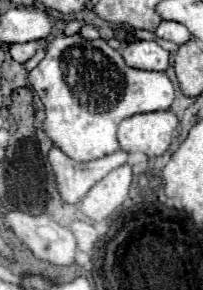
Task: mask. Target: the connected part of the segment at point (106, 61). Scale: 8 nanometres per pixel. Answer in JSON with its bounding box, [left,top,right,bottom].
[28,33,174,161]

